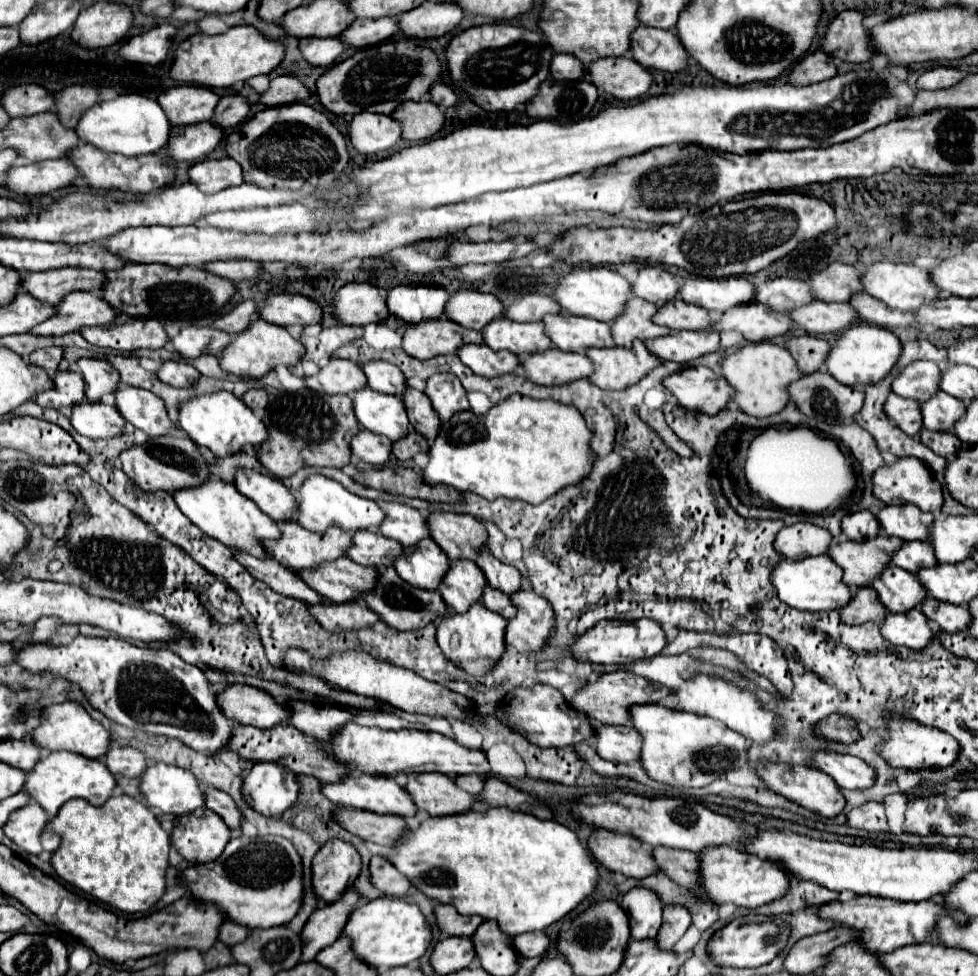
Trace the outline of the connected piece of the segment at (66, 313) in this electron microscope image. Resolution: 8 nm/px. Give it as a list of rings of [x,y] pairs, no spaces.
[[[96,290],[92,292],[72,292],[54,306],[56,314],[46,322],[34,326],[30,334],[36,336],[62,336],[76,332],[84,326],[104,326],[116,320],[116,310],[108,308],[108,302],[100,298]]]

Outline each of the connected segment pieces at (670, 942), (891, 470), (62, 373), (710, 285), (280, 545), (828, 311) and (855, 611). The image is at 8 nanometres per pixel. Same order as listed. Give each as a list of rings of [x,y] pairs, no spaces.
[[[670,904],[664,908],[664,924],[658,932],[660,942],[664,942],[664,946],[674,946],[684,932],[688,930],[688,926],[692,924],[692,914],[686,906],[682,904]]]
[[[898,458],[894,464],[884,464],[872,474],[872,492],[884,504],[916,504],[924,512],[942,508],[942,486],[932,478],[928,466],[916,458]]]
[[[58,370],[52,378],[52,388],[40,390],[36,394],[36,402],[40,406],[58,408],[58,406],[72,406],[74,402],[84,400],[84,380],[78,372],[72,370]]]
[[[734,276],[732,278],[684,278],[680,284],[678,296],[688,304],[704,306],[704,310],[708,310],[708,312],[722,314],[724,310],[728,310],[728,306],[752,302],[752,290],[754,290],[754,286],[748,280],[734,278]]]
[[[286,520],[280,524],[280,530],[282,530],[282,536],[276,538],[276,540],[266,540],[262,542],[262,546],[268,550],[268,554],[272,558],[276,558],[282,566],[290,568],[292,572],[300,572],[304,568],[312,568],[324,560],[332,560],[332,558],[338,558],[338,556],[344,556],[348,546],[352,544],[350,542],[350,534],[346,534],[344,530],[336,530],[336,528],[328,528],[326,532],[310,532],[306,528],[302,528],[298,522],[294,520]]]
[[[814,300],[806,306],[800,306],[788,312],[790,320],[808,334],[826,334],[840,332],[856,320],[856,312],[846,304],[828,304]]]
[[[860,586],[856,588],[848,606],[840,610],[840,620],[844,624],[864,624],[864,622],[878,624],[880,618],[884,618],[884,614],[886,610],[884,606],[880,606],[880,602],[876,602],[876,594],[872,594],[872,588]]]

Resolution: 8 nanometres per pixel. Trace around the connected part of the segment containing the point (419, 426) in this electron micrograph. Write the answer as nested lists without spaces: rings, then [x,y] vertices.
[[[406,386],[406,390],[404,390],[404,406],[406,406],[408,420],[410,420],[412,428],[416,432],[424,434],[424,438],[428,442],[432,442],[432,438],[436,438],[436,430],[440,428],[440,418],[432,410],[432,404],[428,402],[426,394]]]

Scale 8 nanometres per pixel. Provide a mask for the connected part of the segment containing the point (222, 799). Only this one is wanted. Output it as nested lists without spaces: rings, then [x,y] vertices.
[[[208,788],[206,794],[208,794],[208,806],[206,808],[212,808],[212,812],[220,814],[230,828],[242,826],[242,812],[238,810],[238,806],[230,794],[224,794],[224,792],[212,790],[212,788]]]

